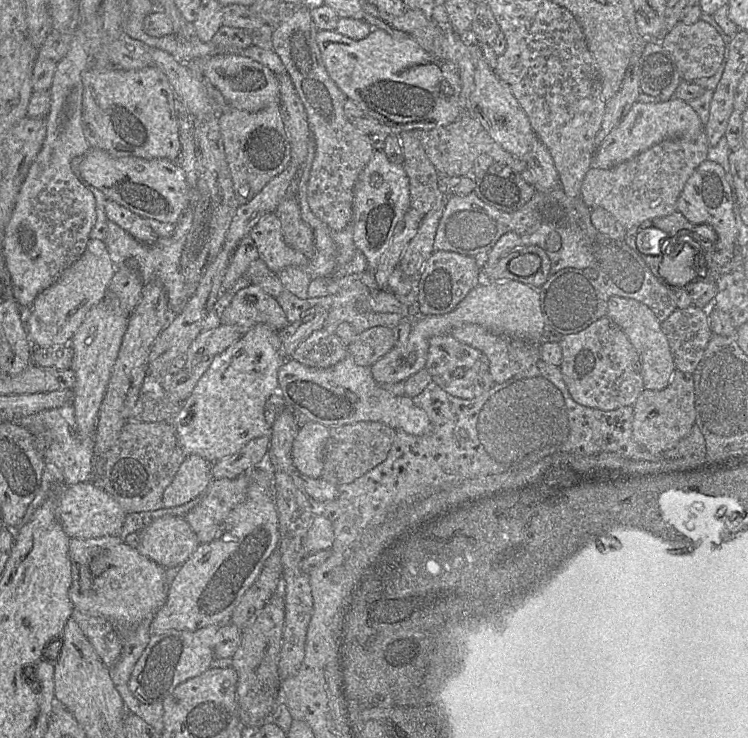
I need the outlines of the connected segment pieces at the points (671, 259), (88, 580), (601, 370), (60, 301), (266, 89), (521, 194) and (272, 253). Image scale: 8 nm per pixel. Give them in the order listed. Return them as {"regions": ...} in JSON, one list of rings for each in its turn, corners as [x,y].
{"regions":[[[[669,245],[665,248],[668,255],[664,255],[658,269],[658,276],[667,283],[672,288],[685,288],[691,282],[696,280],[697,270],[694,269],[694,266],[697,267],[694,254],[680,254],[675,256],[672,253],[672,246]]],[[[119,535],[100,538],[71,538],[69,543],[71,561],[71,586],[69,596],[74,609],[90,615],[105,617],[123,641],[129,638],[140,623],[148,617],[155,617],[168,596],[165,568],[143,556],[138,550],[124,542]]],[[[606,315],[558,342],[562,349],[560,370],[567,389],[580,405],[600,410],[633,406],[645,389],[637,351],[625,333]]],[[[89,239],[83,254],[26,309],[25,324],[33,345],[42,348],[70,344],[88,312],[106,296],[115,271],[105,242]]],[[[217,54],[202,61],[202,72],[208,85],[217,88],[230,106],[257,112],[271,104],[279,104],[277,75],[261,63],[239,54]]],[[[493,162],[475,179],[474,193],[484,203],[504,212],[514,212],[534,195],[535,188],[510,167]]],[[[276,212],[262,217],[247,236],[253,239],[259,258],[275,273],[286,267],[305,266],[310,262],[304,254],[287,245]]]]}

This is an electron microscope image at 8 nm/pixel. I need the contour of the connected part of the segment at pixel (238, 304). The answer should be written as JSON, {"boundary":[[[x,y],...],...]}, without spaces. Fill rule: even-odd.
{"boundary":[[[254,284],[236,291],[221,313],[220,324],[233,325],[246,333],[257,324],[267,324],[280,331],[289,321],[275,297]]]}

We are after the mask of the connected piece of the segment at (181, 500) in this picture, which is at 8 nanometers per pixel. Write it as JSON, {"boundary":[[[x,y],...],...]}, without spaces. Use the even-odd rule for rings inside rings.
{"boundary":[[[187,455],[163,493],[163,508],[181,506],[203,494],[213,481],[212,464],[199,455]]]}

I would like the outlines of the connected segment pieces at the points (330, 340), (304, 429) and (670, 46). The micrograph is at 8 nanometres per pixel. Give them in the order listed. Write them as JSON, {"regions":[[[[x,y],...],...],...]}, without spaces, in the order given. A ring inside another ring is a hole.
{"regions":[[[[322,328],[303,341],[291,355],[291,359],[308,367],[326,369],[343,360],[347,349],[335,333]]],[[[316,422],[301,426],[292,444],[295,468],[303,475],[319,478],[324,466],[324,450],[330,428]]],[[[701,19],[692,24],[678,21],[672,29],[663,34],[659,42],[671,54],[681,79],[687,81],[712,76],[724,56],[723,38],[712,25]]]]}

